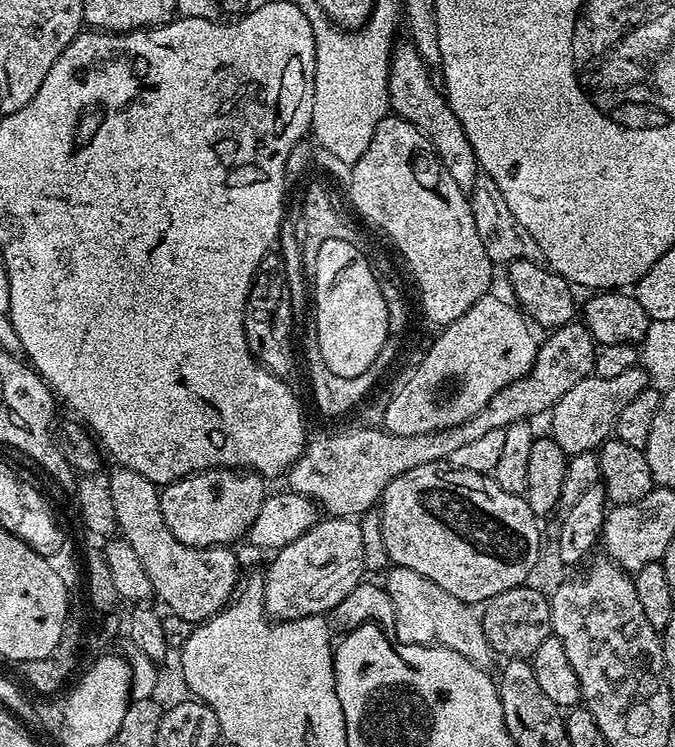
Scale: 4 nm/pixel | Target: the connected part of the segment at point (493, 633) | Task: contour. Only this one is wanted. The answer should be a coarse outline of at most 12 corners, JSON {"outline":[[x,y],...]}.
{"outline":[[511,588],[482,608],[497,657],[528,660],[552,636],[551,599]]}

